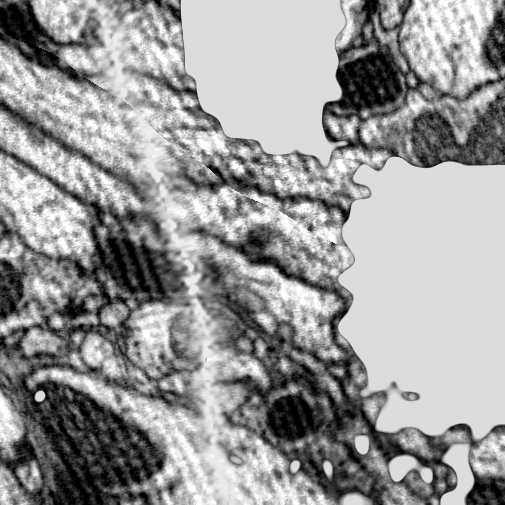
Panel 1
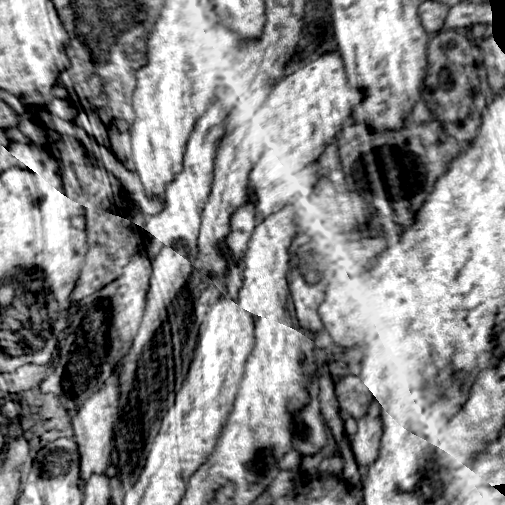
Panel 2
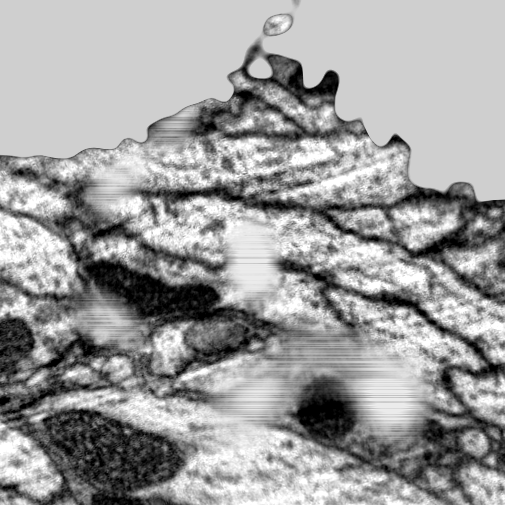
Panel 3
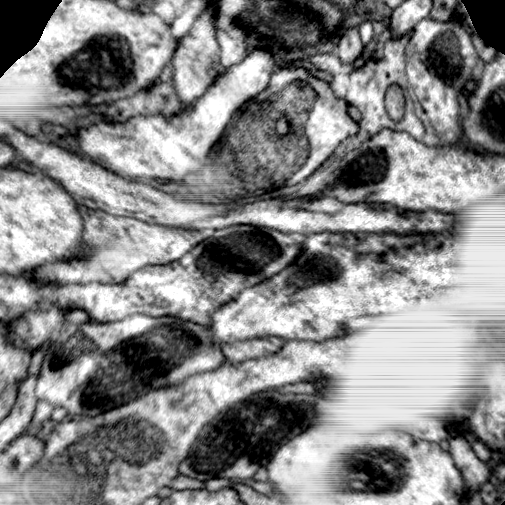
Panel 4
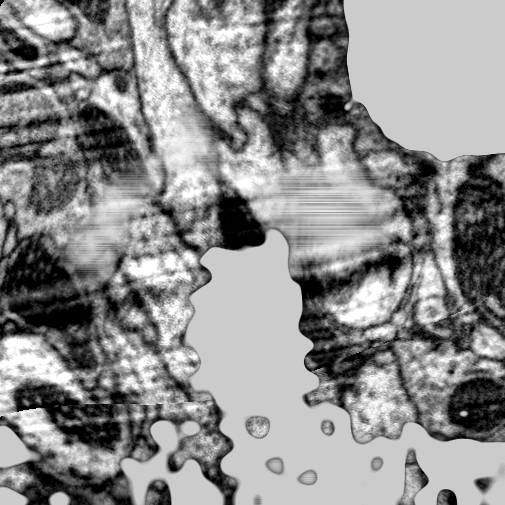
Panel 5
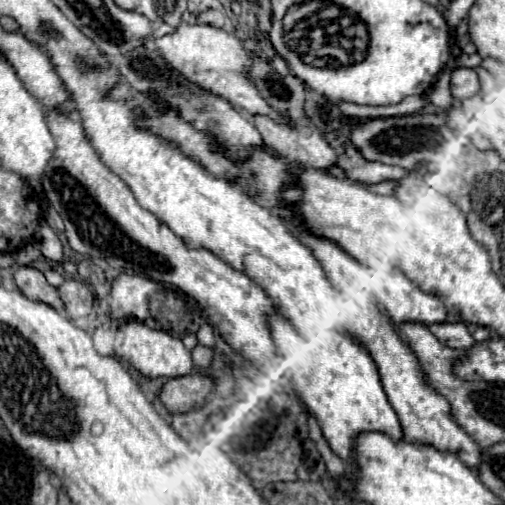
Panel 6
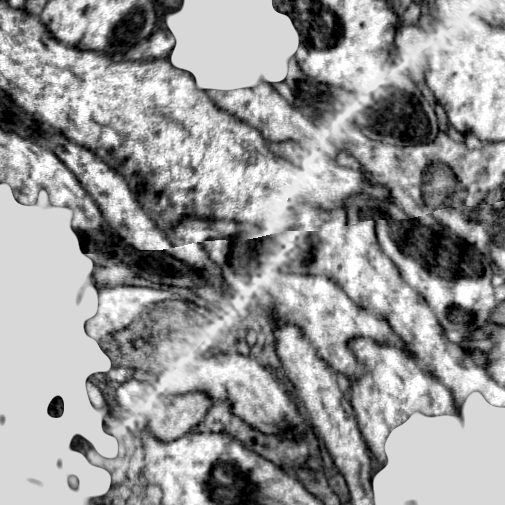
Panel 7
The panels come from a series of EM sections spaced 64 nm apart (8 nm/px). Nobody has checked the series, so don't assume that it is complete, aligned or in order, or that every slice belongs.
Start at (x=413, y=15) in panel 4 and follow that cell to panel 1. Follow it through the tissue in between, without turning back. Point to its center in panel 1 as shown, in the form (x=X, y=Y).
(x=36, y=341)

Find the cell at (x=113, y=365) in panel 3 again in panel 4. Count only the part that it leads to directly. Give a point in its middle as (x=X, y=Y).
(x=348, y=48)

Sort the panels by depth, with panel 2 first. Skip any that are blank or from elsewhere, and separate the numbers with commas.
2, 6, 3, 1, 5, 7, 4

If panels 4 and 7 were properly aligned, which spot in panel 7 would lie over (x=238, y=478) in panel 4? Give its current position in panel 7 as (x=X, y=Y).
(x=412, y=83)

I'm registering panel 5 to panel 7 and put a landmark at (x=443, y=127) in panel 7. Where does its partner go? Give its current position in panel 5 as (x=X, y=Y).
(x=15, y=235)

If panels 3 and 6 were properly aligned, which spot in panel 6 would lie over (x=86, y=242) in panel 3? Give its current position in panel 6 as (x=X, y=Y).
(x=73, y=155)

